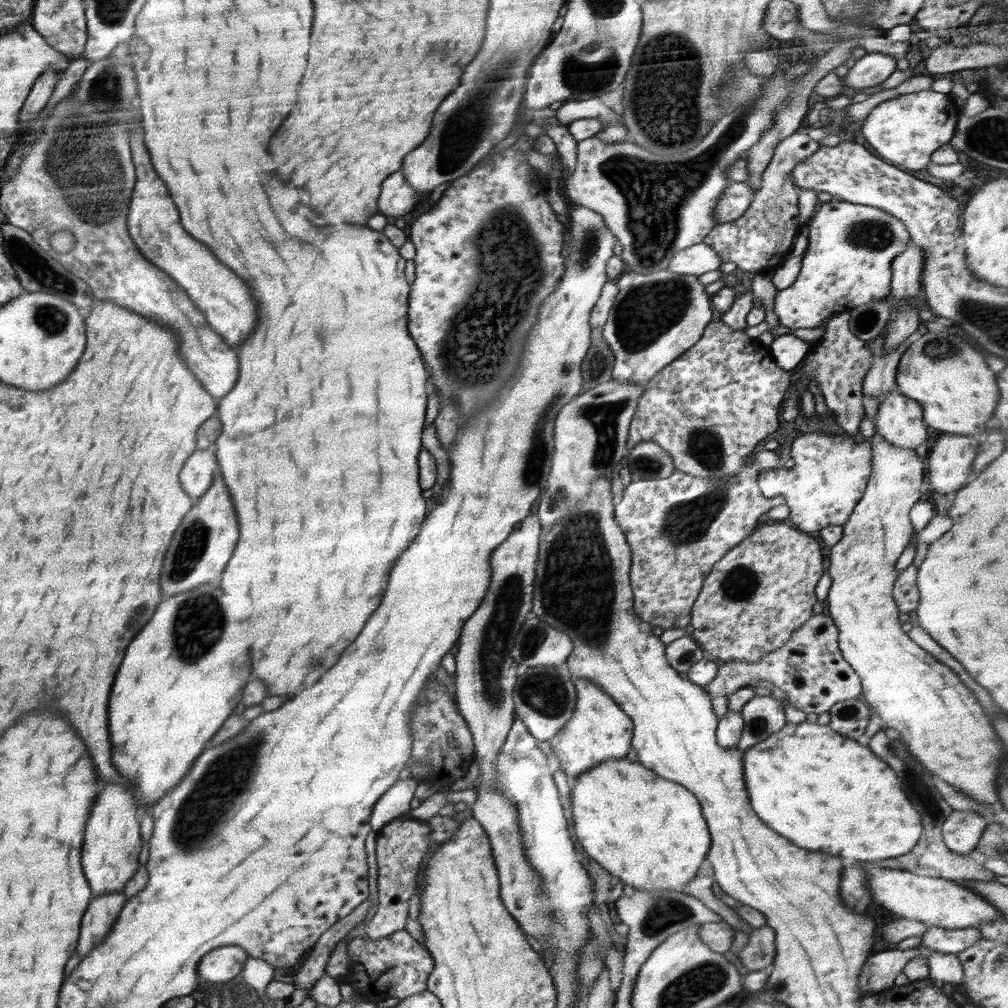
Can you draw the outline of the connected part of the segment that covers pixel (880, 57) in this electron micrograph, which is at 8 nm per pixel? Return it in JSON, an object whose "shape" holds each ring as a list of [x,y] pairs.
{"shape":[[[867,53],[848,70],[846,85],[856,91],[880,85],[896,71],[897,60],[881,53]]]}

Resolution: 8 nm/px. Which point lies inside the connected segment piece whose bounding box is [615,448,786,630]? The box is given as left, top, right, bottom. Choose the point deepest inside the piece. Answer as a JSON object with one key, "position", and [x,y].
{"position":[678,527]}

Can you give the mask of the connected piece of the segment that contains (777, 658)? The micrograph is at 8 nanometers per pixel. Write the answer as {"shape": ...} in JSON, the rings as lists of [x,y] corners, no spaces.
{"shape":[[[812,614],[784,645],[762,659],[756,662],[736,660],[720,663],[714,680],[704,688],[710,697],[714,698],[730,696],[739,688],[762,683],[786,692],[785,703],[794,706],[796,710],[802,710],[806,714],[824,714],[835,704],[862,694],[860,677],[844,660],[838,646],[838,638],[839,631],[830,614]]]}

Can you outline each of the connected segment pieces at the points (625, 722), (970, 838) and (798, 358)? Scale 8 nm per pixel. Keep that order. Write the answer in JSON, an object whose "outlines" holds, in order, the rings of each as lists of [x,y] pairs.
{"outlines":[[[[574,677],[574,686],[577,694],[575,711],[556,736],[549,740],[552,754],[558,759],[559,769],[566,774],[569,783],[604,760],[626,757],[634,731],[632,719],[600,686],[588,684],[584,677]]],[[[953,810],[942,825],[944,844],[962,856],[973,854],[986,827],[982,815],[970,810]]],[[[790,333],[775,335],[770,345],[776,364],[785,371],[793,371],[811,352],[812,344]]]]}

